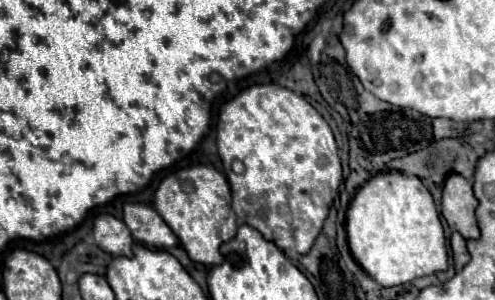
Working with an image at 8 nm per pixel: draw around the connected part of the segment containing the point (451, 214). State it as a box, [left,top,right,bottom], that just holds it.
[441,173,479,239]

